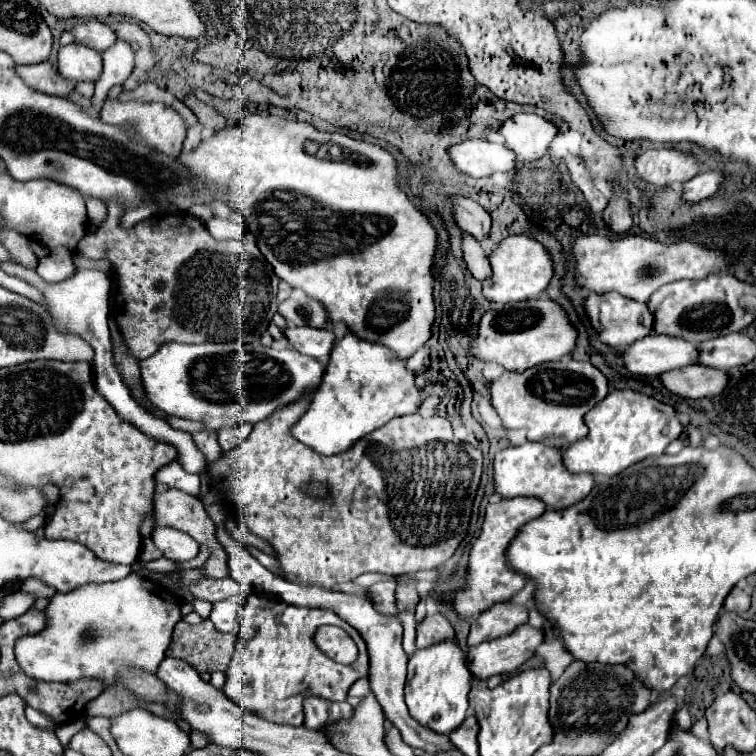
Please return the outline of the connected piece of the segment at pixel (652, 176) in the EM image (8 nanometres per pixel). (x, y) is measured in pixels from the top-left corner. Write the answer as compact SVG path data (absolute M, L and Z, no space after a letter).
M673 148L647 150L635 158L637 178L663 188L663 186L679 186L691 180L697 172L697 160L689 154L683 154Z

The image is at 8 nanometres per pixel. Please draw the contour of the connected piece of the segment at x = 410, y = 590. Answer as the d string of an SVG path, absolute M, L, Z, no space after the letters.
M415 582L397 586L397 596L399 596L399 610L403 610L403 608L415 608L417 602L419 602L419 592L415 588Z

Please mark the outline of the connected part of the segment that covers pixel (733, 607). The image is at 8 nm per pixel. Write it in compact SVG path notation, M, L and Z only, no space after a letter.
M735 586L725 598L725 610L729 612L745 612L749 610L749 606L751 606L751 596L739 586Z

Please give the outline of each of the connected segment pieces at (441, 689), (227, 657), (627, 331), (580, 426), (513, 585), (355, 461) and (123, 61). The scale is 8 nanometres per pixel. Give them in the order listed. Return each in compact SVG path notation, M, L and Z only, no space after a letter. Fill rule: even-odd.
M445 640L429 648L417 649L409 656L404 699L411 716L419 724L435 730L437 734L453 732L467 716L467 692L471 690L471 676L465 666L465 652L455 640Z
M181 620L175 626L167 656L189 662L197 672L225 672L235 652L235 640L235 636L219 632L211 620L203 620L197 626Z
M617 292L585 294L583 310L585 310L593 330L599 334L599 340L611 348L627 348L627 344L633 344L635 340L639 340L651 332L651 312L647 312L647 304L627 300L625 296L619 296Z
M565 356L559 362L541 364L521 374L503 372L499 378L489 382L489 392L491 404L507 430L525 428L529 442L567 448L587 436L583 416L609 394L609 382L589 362L577 362Z
M515 498L515 500L499 500L499 502L489 504L487 512L485 512L483 526L481 526L481 534L479 534L479 538L475 540L475 544L471 546L471 552L469 552L465 584L457 590L439 594L439 600L443 604L453 606L457 616L467 616L467 620L471 620L477 614L489 610L493 604L507 602L515 592L519 592L527 584L527 578L519 576L515 570L511 570L507 566L505 550L507 550L509 542L515 538L521 524L537 518L539 514L543 514L543 510L545 508L543 508L543 504L539 504L539 500L519 500L519 498Z
M309 398L283 408L283 412L275 412L271 420L253 426L249 440L207 464L211 488L215 480L215 486L221 492L225 488L233 494L233 506L239 508L231 508L231 514L235 514L251 534L273 546L281 576L301 586L333 588L337 582L343 584L355 580L363 572L397 576L445 564L467 534L473 498L481 480L481 452L469 448L465 442L459 446L449 420L407 414L399 416L399 420L391 420L379 428L379 432L367 434L351 448L351 452L343 452L343 456L319 456L305 444L299 444L289 432L291 424L299 420L307 406ZM307 480L327 482L331 486L331 498L311 500L311 496L303 496L299 484L307 484Z
M117 38L117 42L103 52L103 74L95 84L95 94L91 98L91 112L99 116L105 102L107 90L115 84L123 84L133 70L133 50L127 40Z

